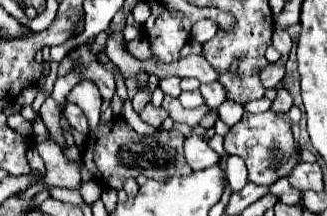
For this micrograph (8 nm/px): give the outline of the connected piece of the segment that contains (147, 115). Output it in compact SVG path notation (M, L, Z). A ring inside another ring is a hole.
M147 102L147 106L139 112L139 116L141 116L143 122L151 124L153 128L161 128L161 122L163 122L169 114L167 114L163 108L155 108L151 102Z

